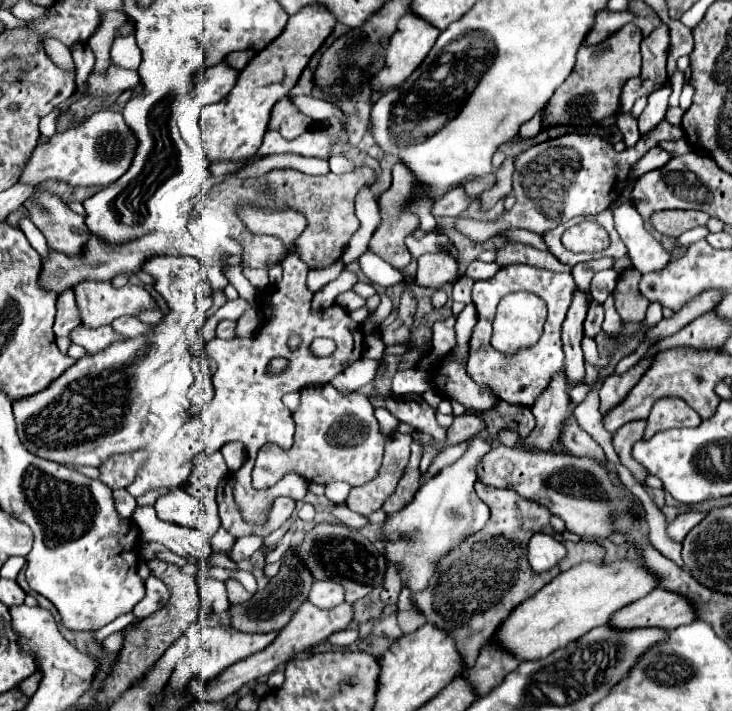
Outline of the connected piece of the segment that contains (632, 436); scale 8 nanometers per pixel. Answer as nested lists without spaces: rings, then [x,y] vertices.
[[[635,420],[635,422],[629,422],[625,426],[621,426],[615,434],[613,434],[613,448],[615,452],[619,454],[621,458],[621,464],[625,464],[637,482],[643,484],[643,478],[647,476],[645,468],[641,464],[637,464],[631,456],[631,446],[643,438],[643,432],[645,432],[645,420]]]

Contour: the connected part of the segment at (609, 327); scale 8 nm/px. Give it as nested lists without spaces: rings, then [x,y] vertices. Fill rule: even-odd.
[[[609,294],[609,298],[605,300],[605,322],[603,322],[603,330],[607,334],[619,334],[621,332],[621,318],[615,310],[615,298],[613,294]]]

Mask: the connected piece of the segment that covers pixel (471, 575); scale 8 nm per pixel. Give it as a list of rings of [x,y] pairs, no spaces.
[[[483,482],[475,484],[477,496],[491,508],[491,518],[485,524],[483,530],[469,536],[457,550],[451,550],[439,564],[435,576],[429,582],[429,588],[425,592],[415,594],[415,604],[439,630],[453,636],[457,642],[457,650],[463,654],[465,670],[461,676],[467,676],[467,670],[473,666],[473,660],[477,660],[477,652],[481,650],[481,644],[493,636],[497,626],[505,620],[505,616],[527,596],[535,594],[539,588],[543,588],[551,578],[557,574],[577,566],[579,562],[595,562],[603,564],[607,550],[599,542],[565,542],[567,546],[567,558],[551,568],[545,574],[535,574],[527,564],[527,540],[533,532],[545,532],[551,536],[561,536],[555,532],[549,524],[551,512],[531,500],[521,498],[513,490],[499,490],[489,488]]]

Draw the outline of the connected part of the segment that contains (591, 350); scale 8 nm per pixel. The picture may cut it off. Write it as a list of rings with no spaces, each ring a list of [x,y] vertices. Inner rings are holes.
[[[585,336],[583,338],[583,354],[585,354],[585,360],[591,362],[591,364],[597,364],[597,366],[603,366],[603,360],[597,358],[597,346],[595,346],[595,340]]]

